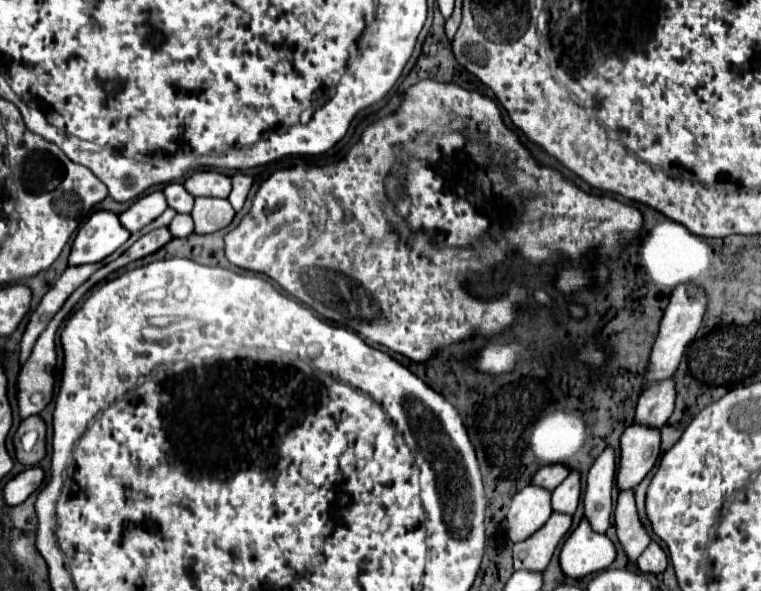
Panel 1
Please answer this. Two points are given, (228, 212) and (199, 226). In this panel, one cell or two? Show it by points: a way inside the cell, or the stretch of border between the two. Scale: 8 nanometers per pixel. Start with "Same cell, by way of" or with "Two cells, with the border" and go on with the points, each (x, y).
Same cell, by way of (215, 222)

